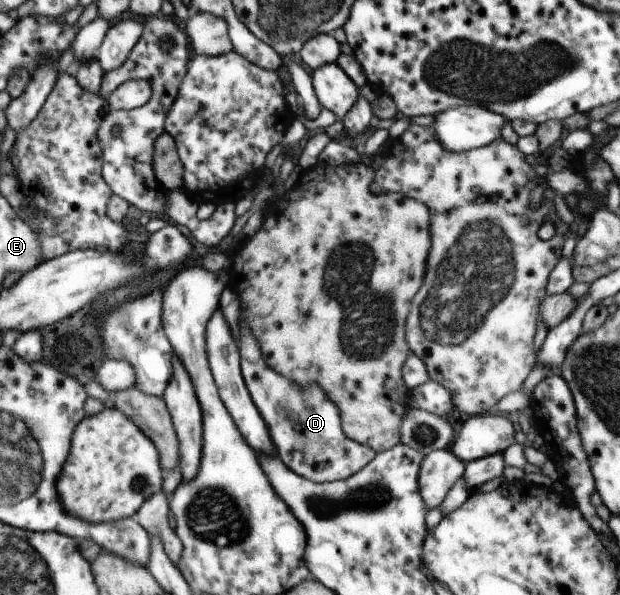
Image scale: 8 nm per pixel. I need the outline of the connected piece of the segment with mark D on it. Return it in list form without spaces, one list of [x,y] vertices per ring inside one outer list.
[[[241,312],[238,315],[238,325],[242,377],[260,417],[268,427],[270,439],[276,446],[276,453],[282,463],[300,477],[310,479],[314,483],[345,480],[364,469],[378,453],[372,447],[360,445],[358,441],[346,437],[342,429],[342,413],[336,403],[326,397],[324,389],[318,383],[302,387],[270,369]]]

